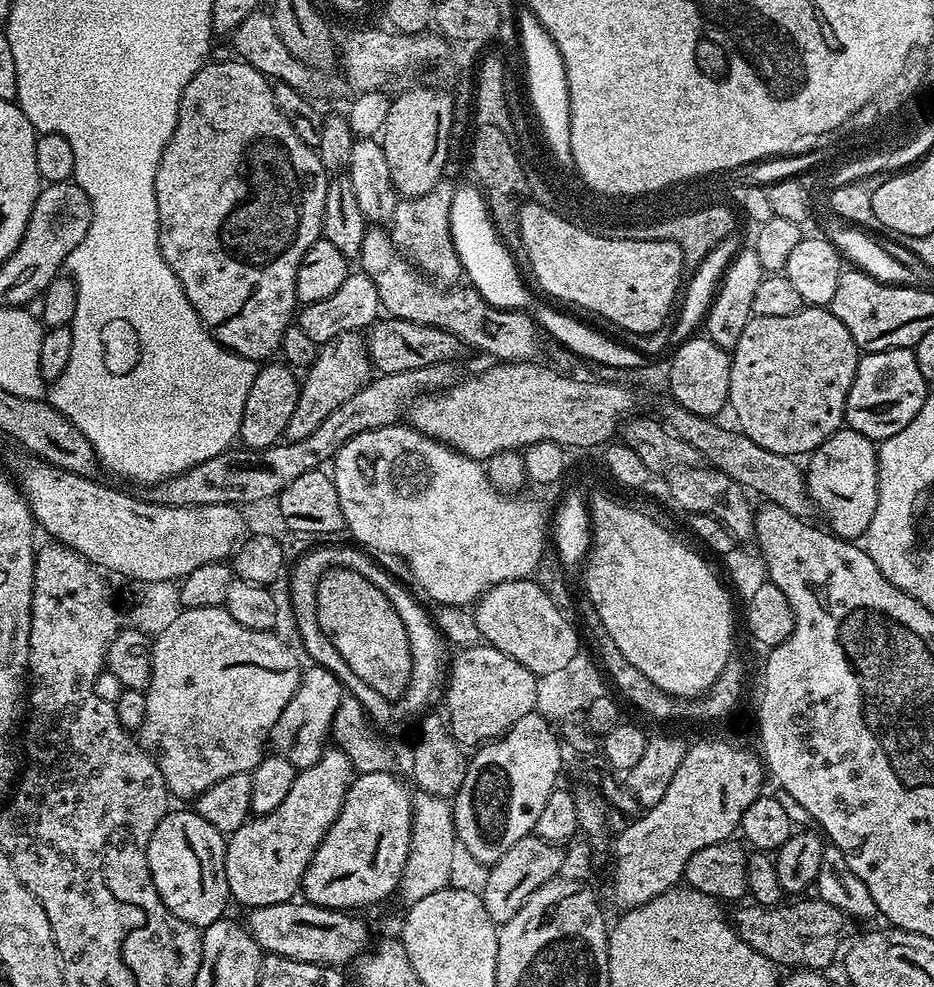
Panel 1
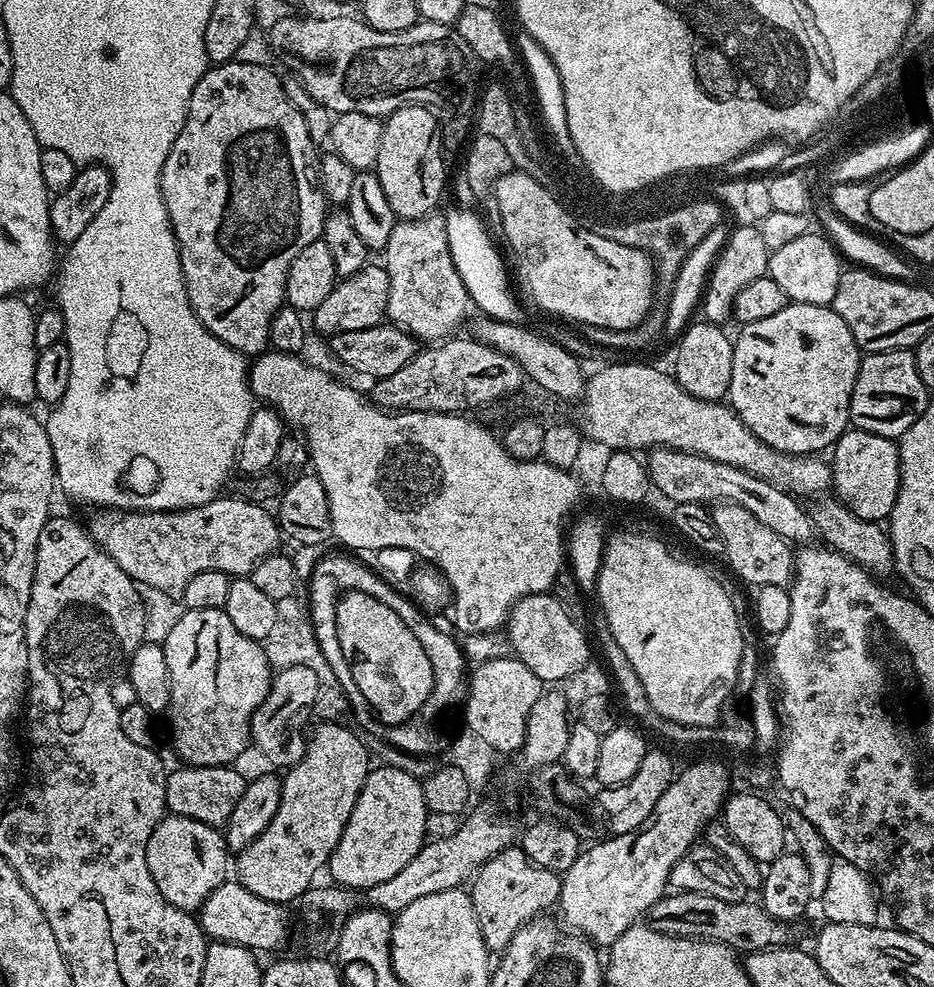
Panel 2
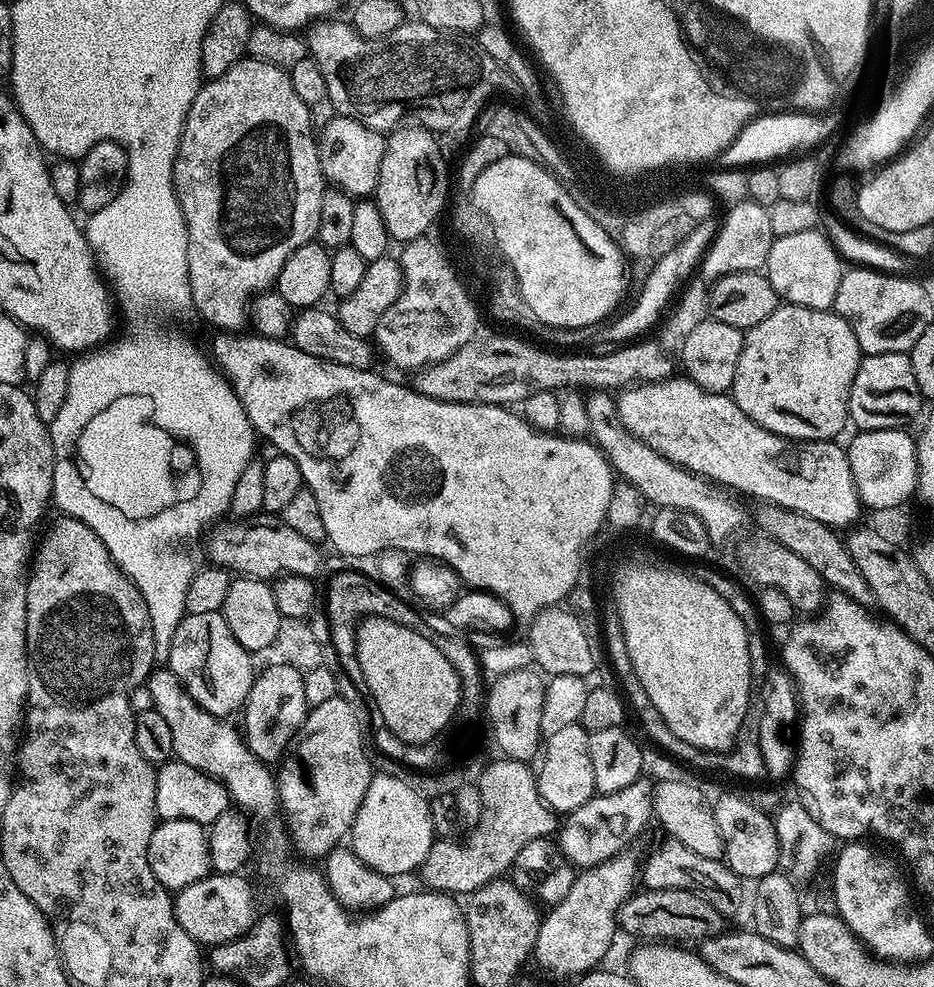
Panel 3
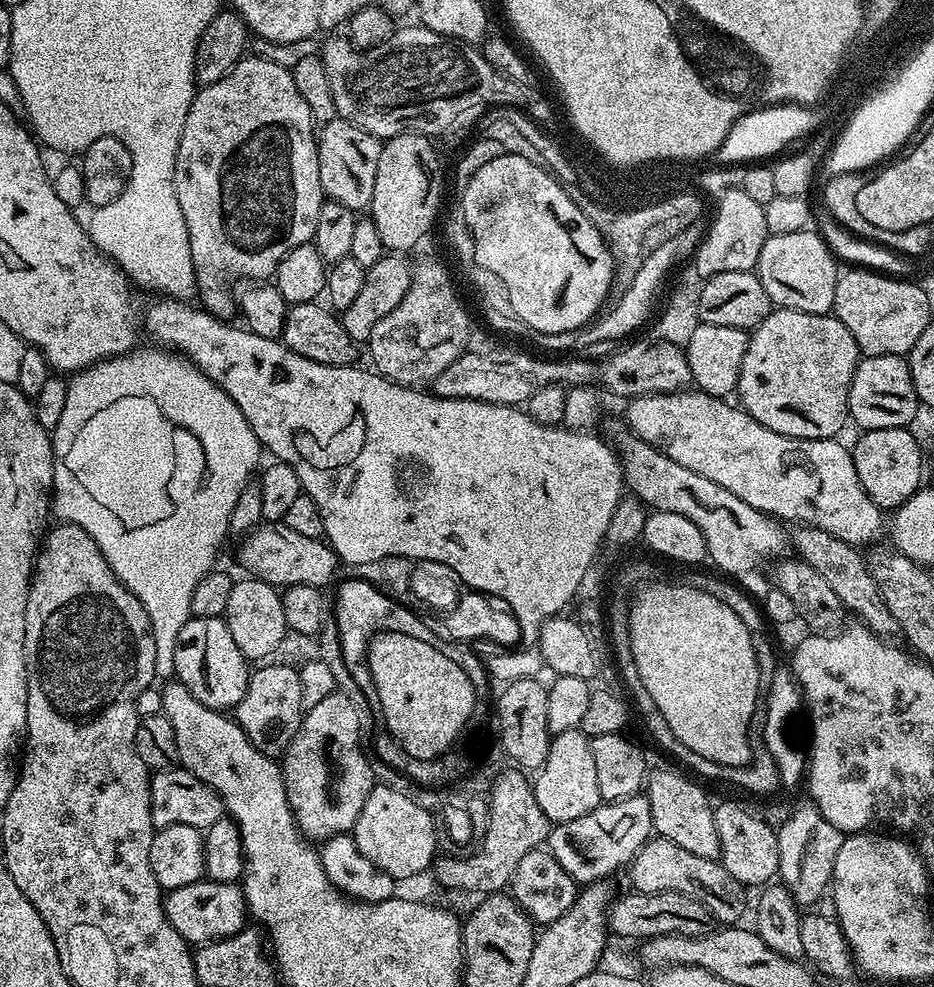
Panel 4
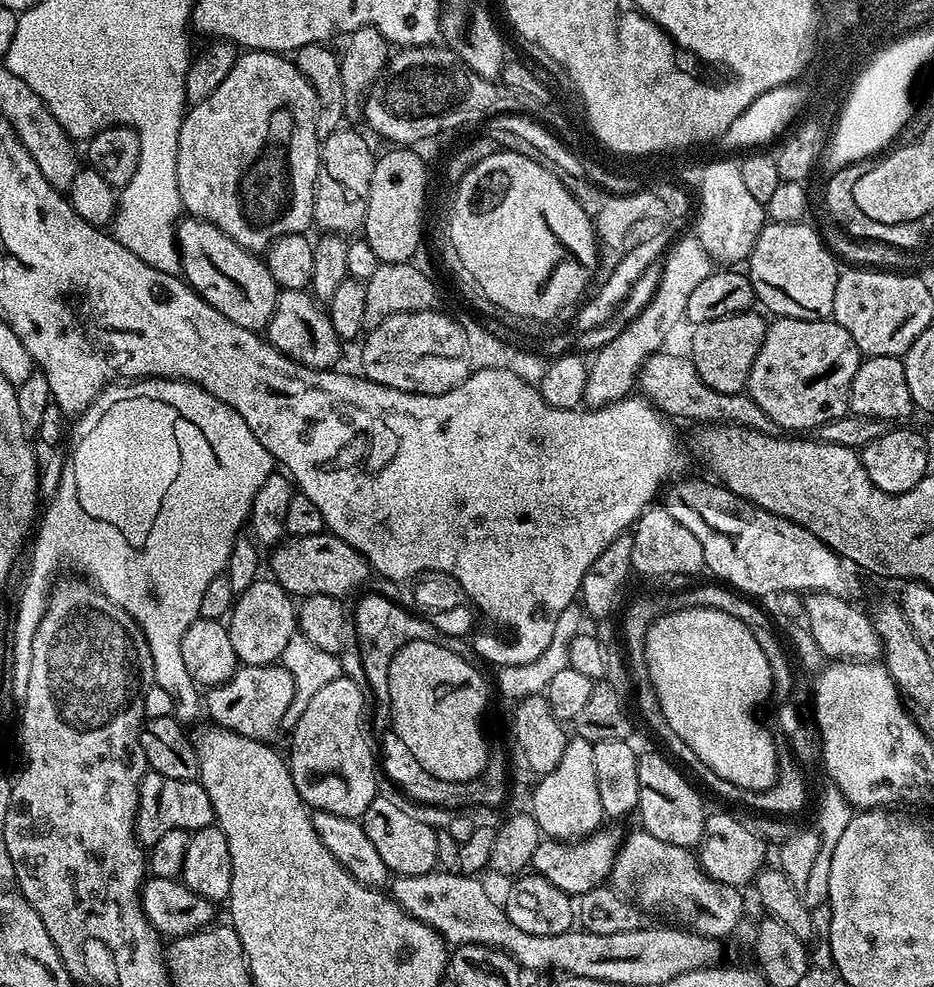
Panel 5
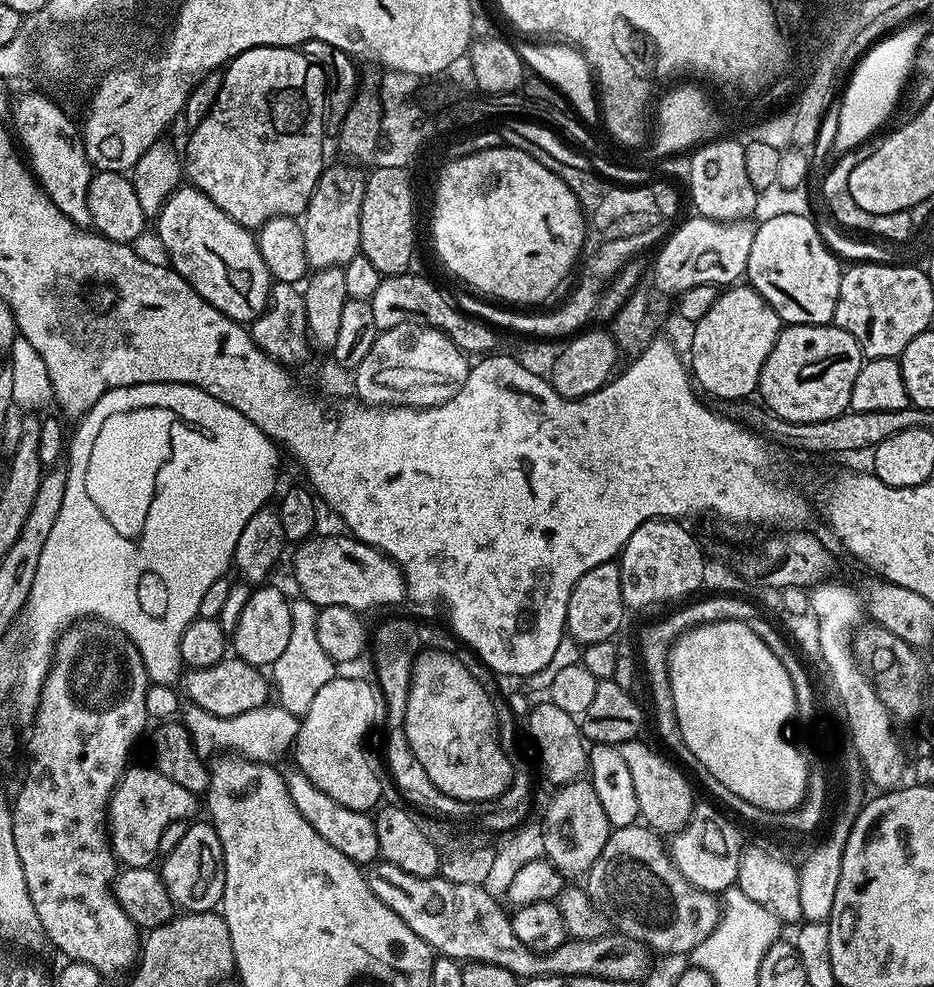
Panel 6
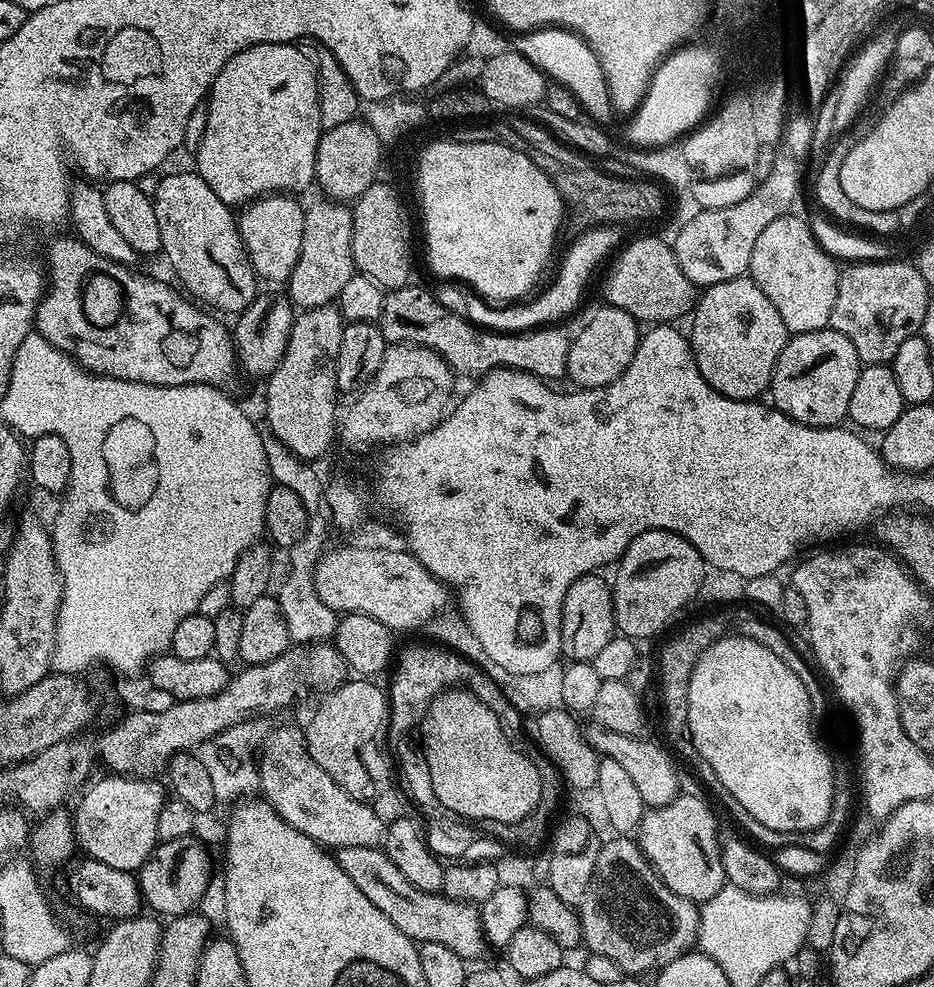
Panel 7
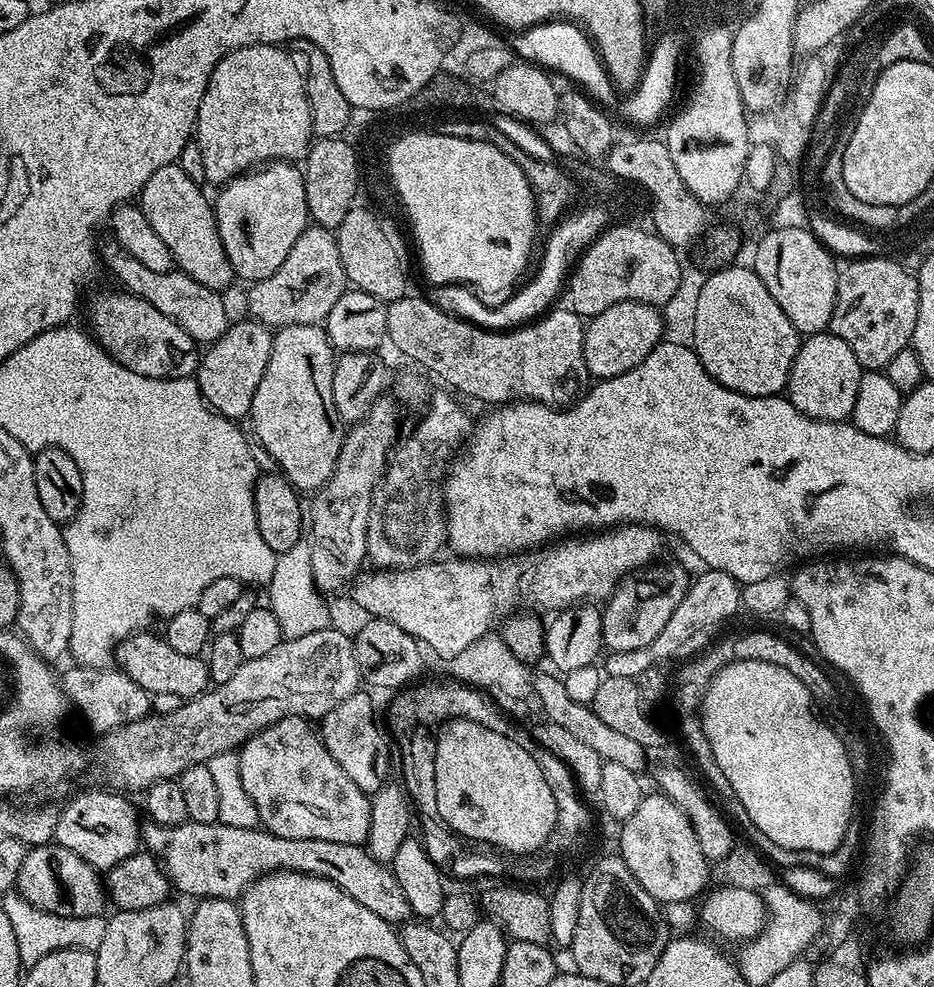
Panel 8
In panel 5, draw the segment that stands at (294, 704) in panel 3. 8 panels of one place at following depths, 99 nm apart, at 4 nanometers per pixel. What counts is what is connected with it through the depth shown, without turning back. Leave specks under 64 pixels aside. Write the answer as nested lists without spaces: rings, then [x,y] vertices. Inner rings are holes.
[[[279,663],[246,664],[226,682],[213,684],[206,692],[206,716],[213,725],[228,728],[251,740],[272,742],[284,719],[289,719],[294,702],[294,678]]]

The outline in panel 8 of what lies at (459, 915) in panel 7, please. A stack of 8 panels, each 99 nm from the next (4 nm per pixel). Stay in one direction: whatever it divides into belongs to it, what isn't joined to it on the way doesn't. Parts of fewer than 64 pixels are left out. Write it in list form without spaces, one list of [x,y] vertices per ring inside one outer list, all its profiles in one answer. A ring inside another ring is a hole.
[[[193,820],[178,826],[145,823],[142,844],[160,861],[169,885],[184,896],[236,902],[248,885],[261,876],[271,876],[278,871],[301,872],[334,882],[334,886],[350,894],[354,902],[362,902],[366,910],[378,914],[378,918],[388,924],[403,925],[410,916],[406,893],[398,886],[398,878],[394,878],[391,867],[375,860],[367,847],[359,844],[325,842],[323,838],[282,838],[263,827],[243,828],[219,822],[199,824]]]

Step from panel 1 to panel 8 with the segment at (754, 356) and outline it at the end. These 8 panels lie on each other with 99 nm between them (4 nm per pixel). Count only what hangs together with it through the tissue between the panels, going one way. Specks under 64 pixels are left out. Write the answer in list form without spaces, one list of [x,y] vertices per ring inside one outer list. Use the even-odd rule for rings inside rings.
[[[831,330],[805,335],[788,375],[786,398],[802,414],[815,420],[844,422],[854,410],[854,398],[858,398],[858,382],[862,369],[854,350],[842,342]]]

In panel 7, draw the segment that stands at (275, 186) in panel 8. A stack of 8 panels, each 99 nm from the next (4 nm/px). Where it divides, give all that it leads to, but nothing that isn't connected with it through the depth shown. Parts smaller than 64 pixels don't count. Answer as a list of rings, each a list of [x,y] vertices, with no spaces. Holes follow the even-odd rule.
[[[269,194],[253,200],[239,213],[238,227],[248,261],[252,263],[257,277],[261,281],[283,285],[298,262],[302,250],[302,230],[304,229],[305,205],[292,200],[288,194]]]

